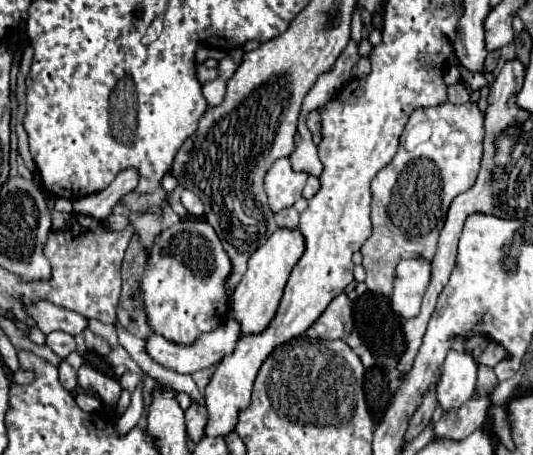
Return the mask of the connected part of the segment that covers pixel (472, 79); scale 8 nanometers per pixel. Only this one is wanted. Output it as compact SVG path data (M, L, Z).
M457 65L459 67L459 73L461 73L461 77L465 77L465 81L473 87L473 89L481 89L481 87L485 87L485 85L489 85L489 81L481 75L481 73L469 73L469 69L465 69L463 65Z

